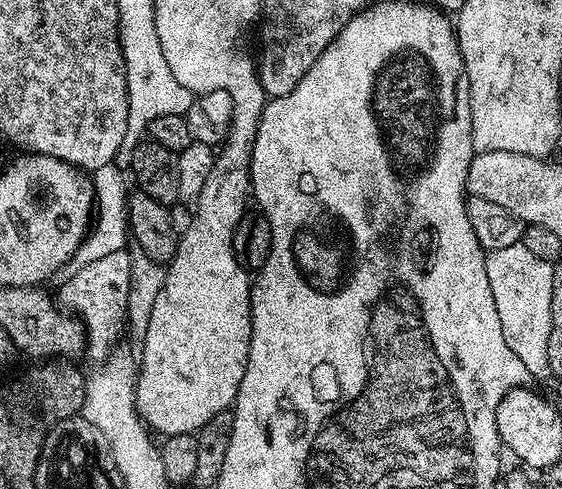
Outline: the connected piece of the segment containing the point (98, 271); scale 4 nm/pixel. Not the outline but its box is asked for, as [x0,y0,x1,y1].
[57,248,130,362]

